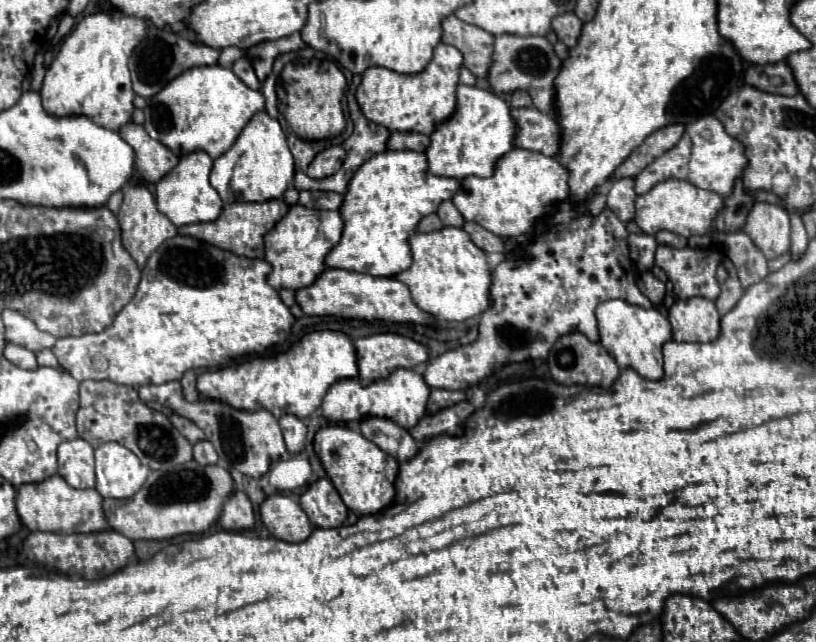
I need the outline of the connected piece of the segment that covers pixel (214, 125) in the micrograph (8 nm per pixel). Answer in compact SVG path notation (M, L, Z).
M219 64L199 66L185 70L179 78L169 82L159 94L147 98L145 106L145 132L167 146L173 154L185 156L195 150L207 152L211 158L219 158L231 148L239 132L251 120L255 110L265 108L261 92L247 88L229 68Z

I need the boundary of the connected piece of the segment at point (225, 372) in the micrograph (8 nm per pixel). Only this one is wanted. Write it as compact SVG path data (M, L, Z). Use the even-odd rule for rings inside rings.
M319 330L305 334L287 352L275 356L255 356L245 362L237 362L225 368L207 370L197 378L197 388L211 398L223 398L239 410L271 410L275 418L281 414L295 414L297 418L311 416L327 392L327 386L335 378L357 376L357 350L353 340L345 332Z

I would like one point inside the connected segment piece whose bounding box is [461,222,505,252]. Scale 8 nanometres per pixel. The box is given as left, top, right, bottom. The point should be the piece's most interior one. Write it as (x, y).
(482, 238)

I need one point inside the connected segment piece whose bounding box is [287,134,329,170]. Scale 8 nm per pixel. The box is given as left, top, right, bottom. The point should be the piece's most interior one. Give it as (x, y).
(303, 151)

